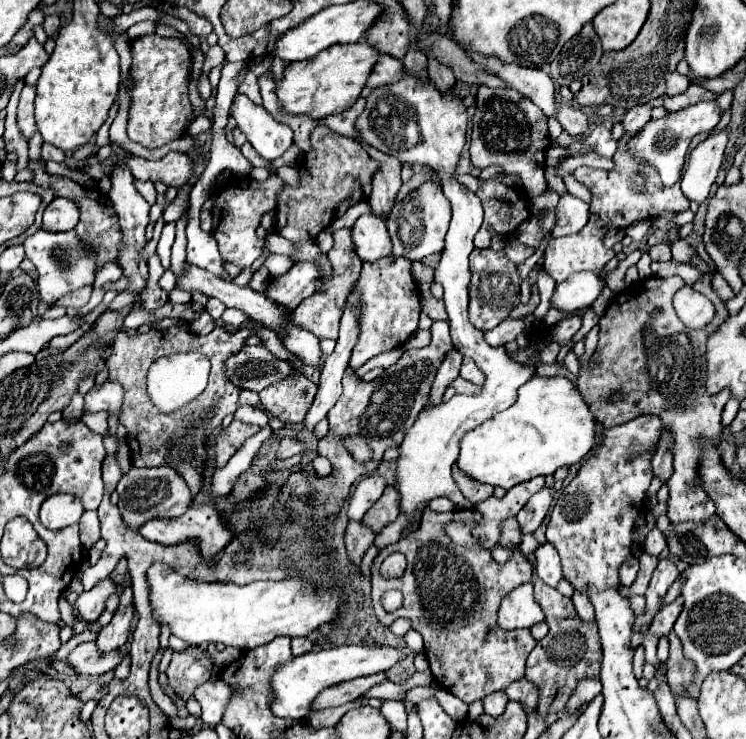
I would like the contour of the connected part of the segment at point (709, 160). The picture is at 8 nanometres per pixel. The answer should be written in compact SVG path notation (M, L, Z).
M720 129L692 149L686 171L682 175L682 191L690 201L702 203L708 197L710 187L722 165L726 143L728 129Z

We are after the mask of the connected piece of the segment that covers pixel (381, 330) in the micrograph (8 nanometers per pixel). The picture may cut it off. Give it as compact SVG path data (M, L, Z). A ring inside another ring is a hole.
M388 255L376 263L364 263L356 291L362 293L362 317L360 317L360 339L352 351L350 367L356 369L366 363L370 357L390 351L392 347L404 345L412 333L418 331L420 317L420 293L416 281L410 273L412 263L404 257Z

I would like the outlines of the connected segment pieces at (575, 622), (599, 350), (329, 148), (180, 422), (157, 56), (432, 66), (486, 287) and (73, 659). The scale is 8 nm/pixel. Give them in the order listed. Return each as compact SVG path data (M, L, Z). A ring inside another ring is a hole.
M540 579L534 581L534 599L542 607L546 615L546 625L550 627L548 635L536 643L532 653L528 655L526 663L526 679L536 683L540 687L540 703L538 713L550 715L560 711L574 687L584 677L598 677L600 675L600 663L602 663L602 647L596 623L584 623L580 621L572 599L564 597L556 589L544 585Z
M704 275L702 281L694 283L694 289L700 291L702 295L706 295L714 307L716 307L716 315L714 319L702 327L702 329L690 329L686 327L678 315L674 313L672 307L672 297L674 297L674 277L648 277L642 279L634 285L630 285L626 291L622 291L618 297L612 299L612 303L608 305L604 317L600 319L600 341L598 347L594 351L594 357L588 363L588 369L580 371L578 377L578 389L582 393L582 397L588 401L592 415L598 419L598 423L602 423L604 427L614 427L614 425L622 425L628 423L640 415L664 415L662 419L662 429L670 431L674 437L674 477L668 481L668 489L670 489L670 497L668 497L668 519L674 523L682 523L682 521L694 521L694 523L702 523L708 521L710 517L716 515L716 507L712 503L712 499L704 493L702 485L700 485L700 475L698 475L698 457L702 453L702 443L704 441L712 441L716 445L716 437L722 433L722 425L720 425L720 415L722 409L728 401L728 389L724 389L722 393L710 397L704 389L704 381L706 381L706 337L718 329L718 325L724 323L724 319L728 317L728 309L724 305L724 301L720 301L720 297L716 297L716 293L710 287L710 275ZM612 395L620 395L618 401L610 401Z
M326 125L314 127L310 139L312 149L304 155L298 167L300 187L284 185L280 197L276 197L274 227L282 237L294 243L296 251L290 255L292 263L308 261L318 265L320 275L316 279L316 291L322 291L322 281L332 275L332 265L320 251L316 237L322 229L330 225L340 203L350 201L350 205L356 205L360 201L368 201L368 193L372 191L372 173L376 171L378 161L372 161L372 157L368 157L366 149L358 141L340 137L338 133L332 133Z
M176 327L164 329L164 331L150 331L150 333L140 333L136 337L128 337L124 331L120 331L116 335L114 341L114 349L112 355L108 357L106 365L110 367L110 379L118 381L124 387L124 407L122 407L122 415L120 415L120 423L128 429L128 445L132 451L132 463L134 467L158 467L166 463L166 457L170 455L172 465L184 475L190 491L196 495L202 487L202 473L204 473L204 461L206 461L206 437L210 433L210 429L218 427L222 423L222 419L228 413L234 413L238 407L242 405L254 405L260 407L260 397L254 391L248 389L240 389L236 385L232 385L232 381L226 375L226 365L224 361L228 357L232 357L232 353L240 351L246 345L246 339L252 335L252 329L240 329L234 335L226 333L222 327L216 327L210 335L200 337L188 331L180 331ZM178 351L202 351L210 357L212 363L212 371L210 371L210 379L208 385L204 389L202 395L198 395L194 401L200 401L200 415L198 411L194 411L192 407L180 407L178 411L172 413L160 413L156 409L156 405L152 405L148 393L146 393L146 375L150 365L162 357L162 355L172 355ZM214 407L218 409L218 413L214 415L212 421L202 423L202 413L204 409ZM138 441L138 447L136 447ZM166 441L172 441L172 449L166 449Z
M144 35L132 43L132 103L128 117L128 137L142 147L156 149L178 139L192 117L188 99L190 53L184 43L170 43L158 35Z
M428 55L428 77L436 83L436 87L440 89L440 91L450 91L452 87L454 87L454 83L456 83L456 77L454 77L454 73L452 73L452 69L450 67L446 67L446 65L442 65L442 63L438 63L432 55Z
M474 249L470 255L470 271L470 321L476 329L490 331L520 303L520 277L516 265L506 259L504 251L492 249Z
M80 643L64 661L68 667L72 667L80 675L102 675L106 671L112 671L120 661L124 653L110 651L108 655L98 655L96 643Z

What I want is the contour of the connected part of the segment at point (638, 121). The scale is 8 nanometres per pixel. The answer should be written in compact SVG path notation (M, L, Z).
M638 105L638 107L632 107L624 121L622 121L622 127L624 127L624 133L626 135L636 135L648 121L650 121L650 111L652 111L652 105Z

